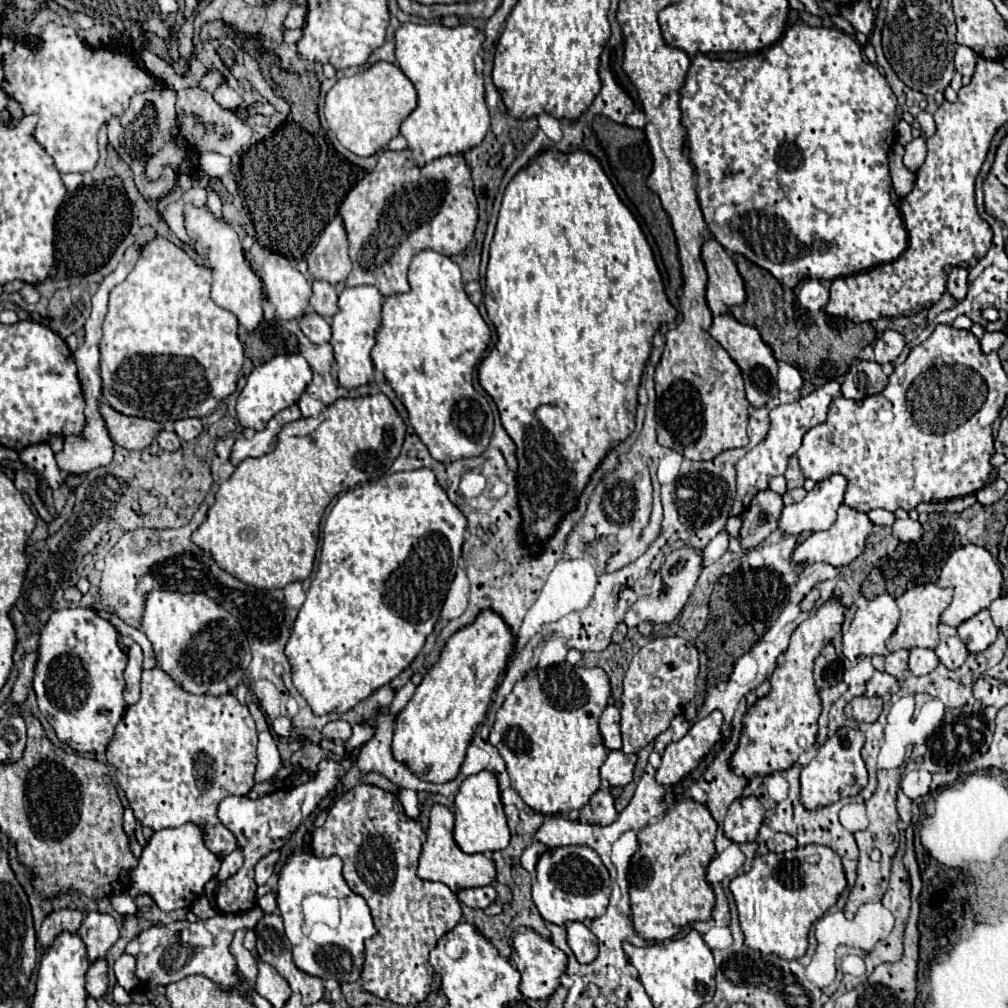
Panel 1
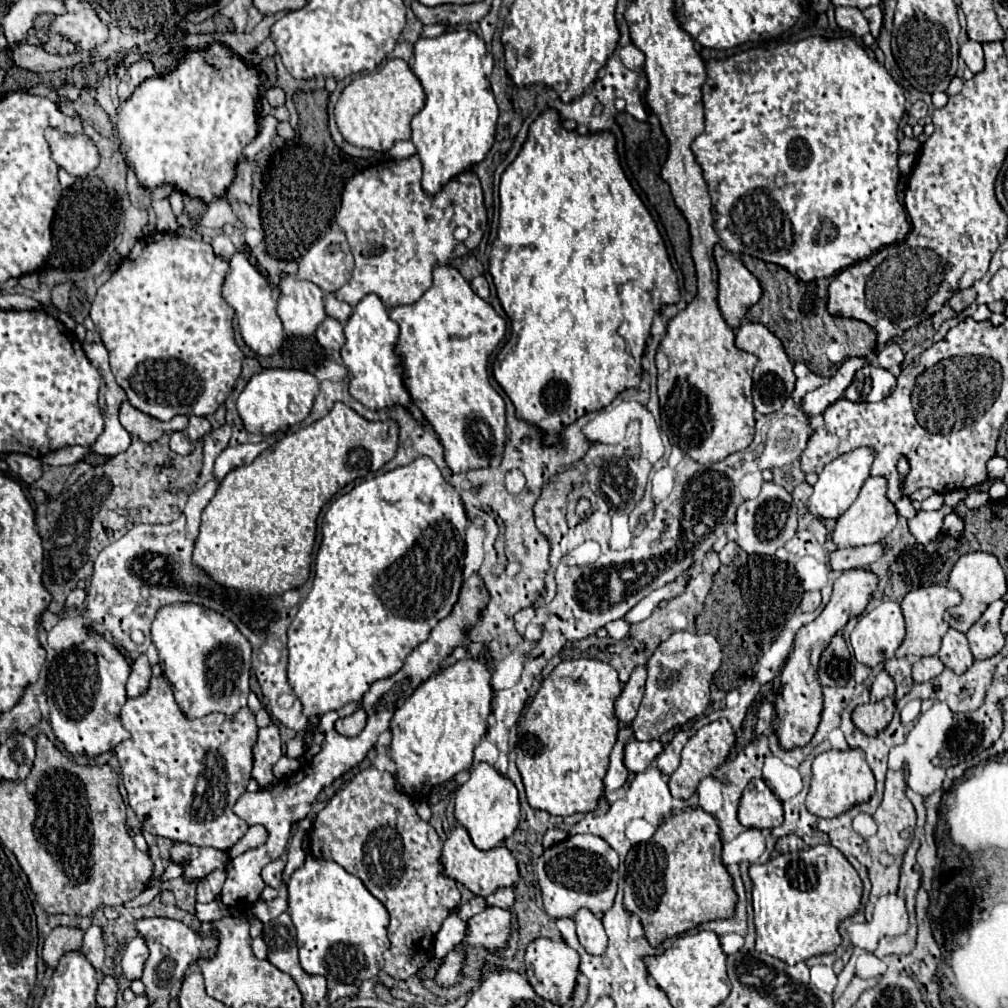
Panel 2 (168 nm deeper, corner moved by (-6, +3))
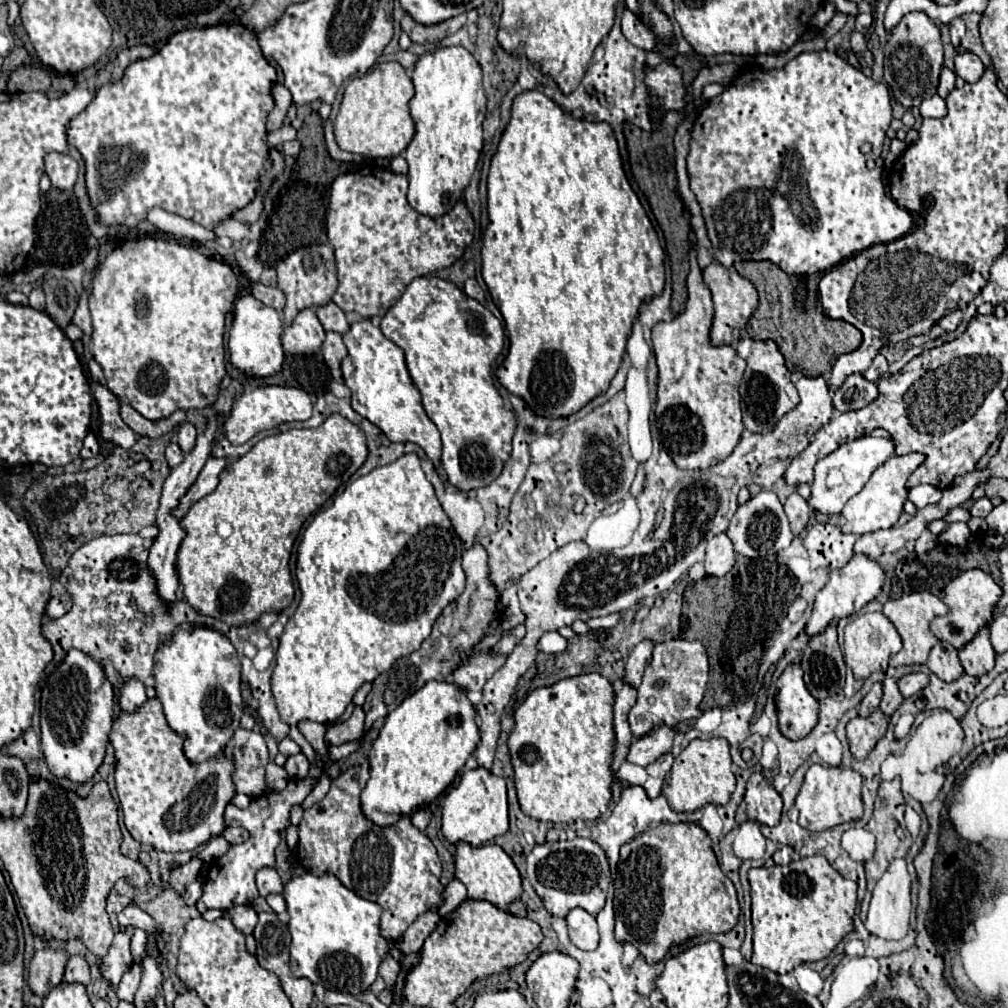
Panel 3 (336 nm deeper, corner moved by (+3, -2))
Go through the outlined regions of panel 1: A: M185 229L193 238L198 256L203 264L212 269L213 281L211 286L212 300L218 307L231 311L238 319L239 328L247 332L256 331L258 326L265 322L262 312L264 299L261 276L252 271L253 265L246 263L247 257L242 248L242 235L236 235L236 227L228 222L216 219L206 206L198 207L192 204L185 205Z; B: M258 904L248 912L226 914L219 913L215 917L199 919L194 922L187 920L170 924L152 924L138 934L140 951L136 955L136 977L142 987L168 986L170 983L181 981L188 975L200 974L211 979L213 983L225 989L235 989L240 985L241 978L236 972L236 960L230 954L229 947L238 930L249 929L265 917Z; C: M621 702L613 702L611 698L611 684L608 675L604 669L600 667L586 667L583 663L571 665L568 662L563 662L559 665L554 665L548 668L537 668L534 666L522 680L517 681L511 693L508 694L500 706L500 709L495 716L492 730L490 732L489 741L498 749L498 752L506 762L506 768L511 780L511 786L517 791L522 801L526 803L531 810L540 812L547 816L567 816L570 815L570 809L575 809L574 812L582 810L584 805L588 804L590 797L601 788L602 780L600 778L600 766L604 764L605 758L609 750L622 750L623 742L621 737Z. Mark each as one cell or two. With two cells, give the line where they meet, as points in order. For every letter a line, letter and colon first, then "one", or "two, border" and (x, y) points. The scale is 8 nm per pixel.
A: one
B: one
C: two, border (611, 701), (601, 713), (598, 722), (600, 736), (603, 743), (609, 749)

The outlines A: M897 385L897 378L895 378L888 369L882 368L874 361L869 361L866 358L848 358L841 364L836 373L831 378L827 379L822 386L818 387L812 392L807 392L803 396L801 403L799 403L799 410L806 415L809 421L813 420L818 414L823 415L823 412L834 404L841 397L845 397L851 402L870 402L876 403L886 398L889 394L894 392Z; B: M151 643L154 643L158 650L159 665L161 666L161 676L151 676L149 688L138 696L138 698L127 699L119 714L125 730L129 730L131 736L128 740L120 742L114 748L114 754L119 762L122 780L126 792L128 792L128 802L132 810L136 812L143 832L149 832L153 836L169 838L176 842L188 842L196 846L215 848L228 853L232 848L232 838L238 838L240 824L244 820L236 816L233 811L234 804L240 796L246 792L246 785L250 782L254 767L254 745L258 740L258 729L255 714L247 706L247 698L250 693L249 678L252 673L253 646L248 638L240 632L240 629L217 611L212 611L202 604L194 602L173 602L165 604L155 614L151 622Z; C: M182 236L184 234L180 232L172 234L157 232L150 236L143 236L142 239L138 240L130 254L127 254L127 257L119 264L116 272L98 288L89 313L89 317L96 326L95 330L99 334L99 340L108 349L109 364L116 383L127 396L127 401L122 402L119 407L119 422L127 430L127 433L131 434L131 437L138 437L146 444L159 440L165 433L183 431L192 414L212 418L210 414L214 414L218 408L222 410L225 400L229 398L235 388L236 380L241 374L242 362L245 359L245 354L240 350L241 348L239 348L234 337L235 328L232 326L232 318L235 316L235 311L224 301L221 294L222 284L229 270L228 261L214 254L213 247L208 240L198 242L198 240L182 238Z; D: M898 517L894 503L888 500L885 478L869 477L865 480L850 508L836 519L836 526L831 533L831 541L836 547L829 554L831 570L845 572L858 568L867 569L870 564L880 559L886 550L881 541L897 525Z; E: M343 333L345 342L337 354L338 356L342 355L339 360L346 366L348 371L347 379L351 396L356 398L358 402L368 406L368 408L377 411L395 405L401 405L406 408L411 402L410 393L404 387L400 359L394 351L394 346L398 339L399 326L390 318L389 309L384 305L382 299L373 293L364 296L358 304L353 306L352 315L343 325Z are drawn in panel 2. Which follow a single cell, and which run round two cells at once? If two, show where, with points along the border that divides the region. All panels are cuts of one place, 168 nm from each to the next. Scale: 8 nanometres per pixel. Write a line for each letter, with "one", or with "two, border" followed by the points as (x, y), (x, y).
A: two, border (869, 361), (854, 374), (851, 382), (844, 390), (844, 396)
B: two, border (162, 674), (173, 691), (175, 701), (190, 718), (213, 711), (231, 714), (246, 706)
C: two, border (127, 401), (141, 411), (160, 420), (168, 420), (178, 414), (188, 417)
D: two, border (880, 542), (852, 548), (836, 548)
E: one

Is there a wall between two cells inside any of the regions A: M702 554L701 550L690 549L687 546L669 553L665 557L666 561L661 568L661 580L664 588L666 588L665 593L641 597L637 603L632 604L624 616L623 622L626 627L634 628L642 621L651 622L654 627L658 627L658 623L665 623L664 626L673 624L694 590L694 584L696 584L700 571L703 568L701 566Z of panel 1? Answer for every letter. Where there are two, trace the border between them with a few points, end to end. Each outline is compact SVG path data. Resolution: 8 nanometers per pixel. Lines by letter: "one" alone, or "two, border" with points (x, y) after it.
A: one

